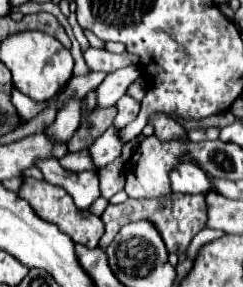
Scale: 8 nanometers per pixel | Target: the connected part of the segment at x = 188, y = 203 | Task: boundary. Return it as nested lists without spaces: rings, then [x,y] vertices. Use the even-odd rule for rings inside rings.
[[[171,193],[167,197],[159,197],[159,199],[127,199],[121,205],[109,205],[103,215],[101,215],[103,223],[105,223],[105,235],[101,237],[101,249],[105,249],[113,237],[117,235],[117,231],[137,219],[149,219],[155,223],[155,227],[159,229],[169,253],[177,253],[183,255],[191,243],[191,239],[205,229],[207,223],[207,205],[205,205],[205,197],[203,195],[183,195],[183,193]]]

